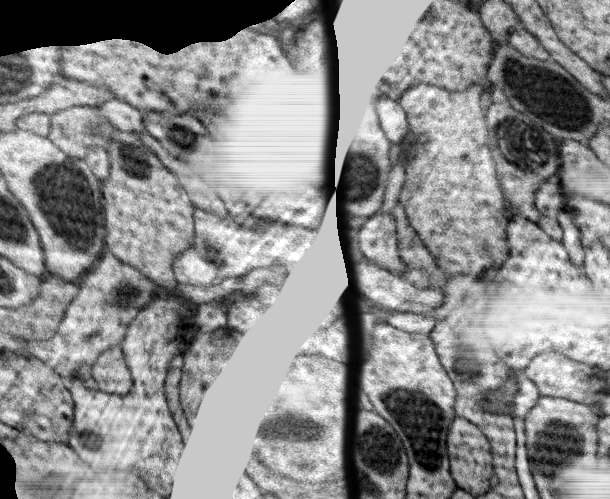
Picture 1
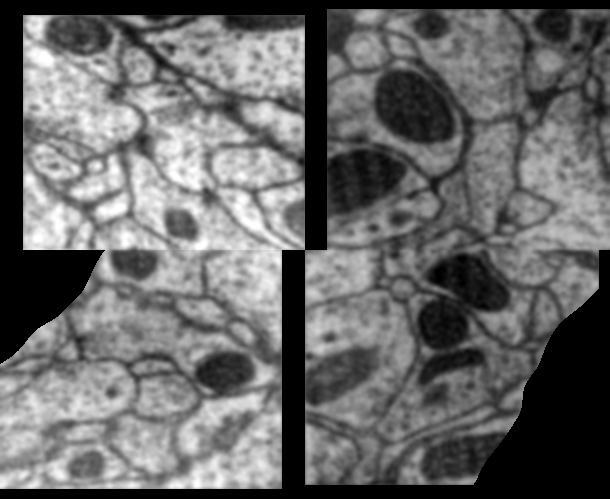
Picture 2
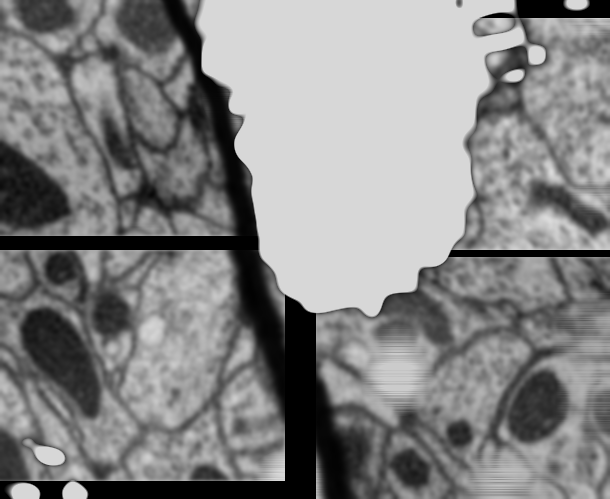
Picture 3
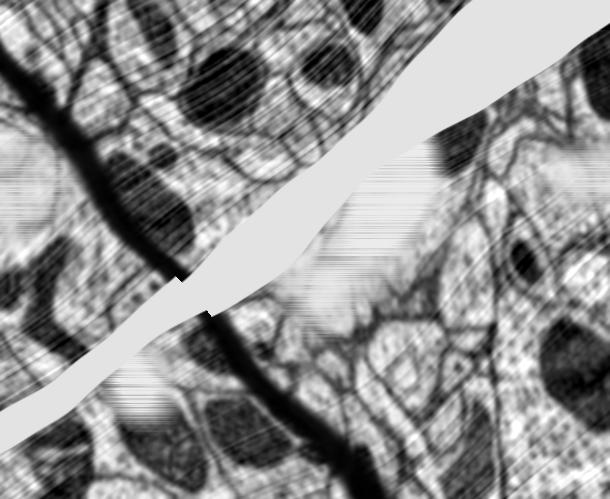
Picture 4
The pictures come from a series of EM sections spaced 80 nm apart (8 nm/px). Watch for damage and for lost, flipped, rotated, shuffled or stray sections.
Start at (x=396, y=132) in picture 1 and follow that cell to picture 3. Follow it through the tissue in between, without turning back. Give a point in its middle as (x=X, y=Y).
(x=253, y=420)

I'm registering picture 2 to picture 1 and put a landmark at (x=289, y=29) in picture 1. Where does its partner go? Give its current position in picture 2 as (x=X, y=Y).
(x=89, y=340)

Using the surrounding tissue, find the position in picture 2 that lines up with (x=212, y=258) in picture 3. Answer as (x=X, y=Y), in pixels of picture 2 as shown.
(x=78, y=124)

